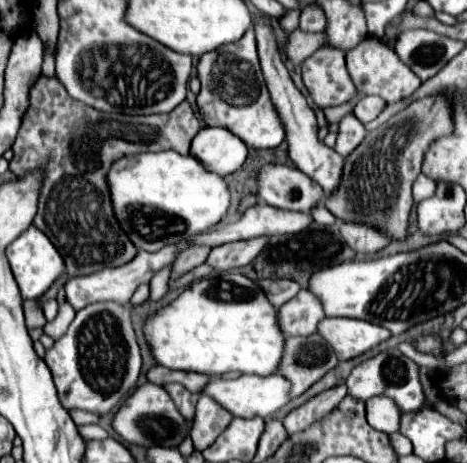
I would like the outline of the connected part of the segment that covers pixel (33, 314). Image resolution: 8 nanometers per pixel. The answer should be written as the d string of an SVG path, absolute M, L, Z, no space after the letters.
M25 301L23 309L25 309L25 319L29 329L45 325L45 317L43 317L43 311L37 307L37 301Z

